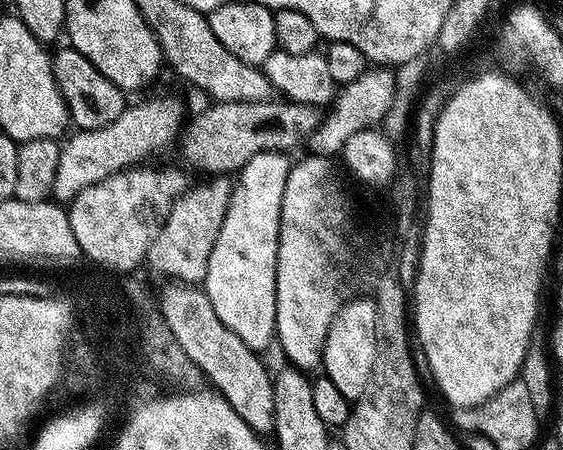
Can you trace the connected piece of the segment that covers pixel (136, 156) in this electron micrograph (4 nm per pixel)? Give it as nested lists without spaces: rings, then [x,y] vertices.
[[[159,96],[155,100],[141,100],[138,104],[130,103],[123,110],[123,114],[119,114],[119,118],[115,118],[115,122],[111,122],[107,126],[74,131],[68,137],[69,145],[66,143],[59,154],[59,170],[55,170],[52,199],[57,202],[74,200],[83,190],[87,190],[87,186],[95,186],[106,180],[111,174],[140,165],[142,162],[148,161],[145,160],[148,156],[153,156],[156,152],[171,147],[172,144],[174,147],[178,143],[186,123],[186,105],[180,99],[177,101],[173,96]]]

